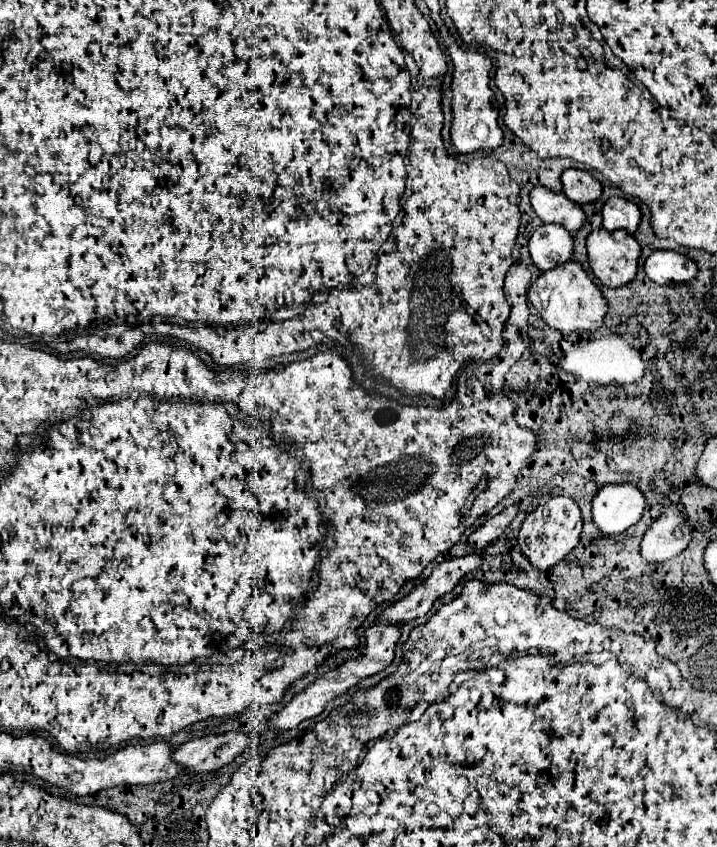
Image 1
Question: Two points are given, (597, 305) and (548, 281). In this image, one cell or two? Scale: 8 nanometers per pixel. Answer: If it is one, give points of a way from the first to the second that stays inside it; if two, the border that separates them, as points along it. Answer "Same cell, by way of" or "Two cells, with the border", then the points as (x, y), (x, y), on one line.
Same cell, by way of (551, 281)

